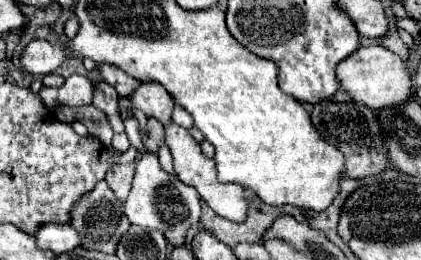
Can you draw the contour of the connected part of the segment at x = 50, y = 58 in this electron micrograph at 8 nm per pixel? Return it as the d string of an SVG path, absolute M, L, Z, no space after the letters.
M32 40L22 52L22 66L30 74L50 74L60 66L60 44L52 46L46 40Z

